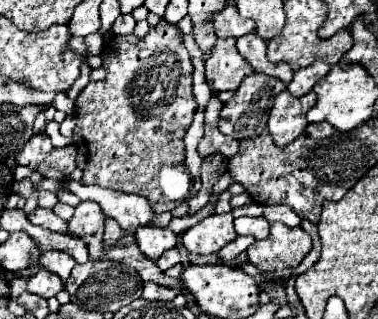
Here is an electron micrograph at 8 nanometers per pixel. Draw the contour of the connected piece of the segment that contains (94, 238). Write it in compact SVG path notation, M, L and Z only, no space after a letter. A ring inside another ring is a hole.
M82 201L76 207L74 217L68 223L68 231L80 237L90 251L92 261L102 257L102 235L104 235L104 213L98 203Z

